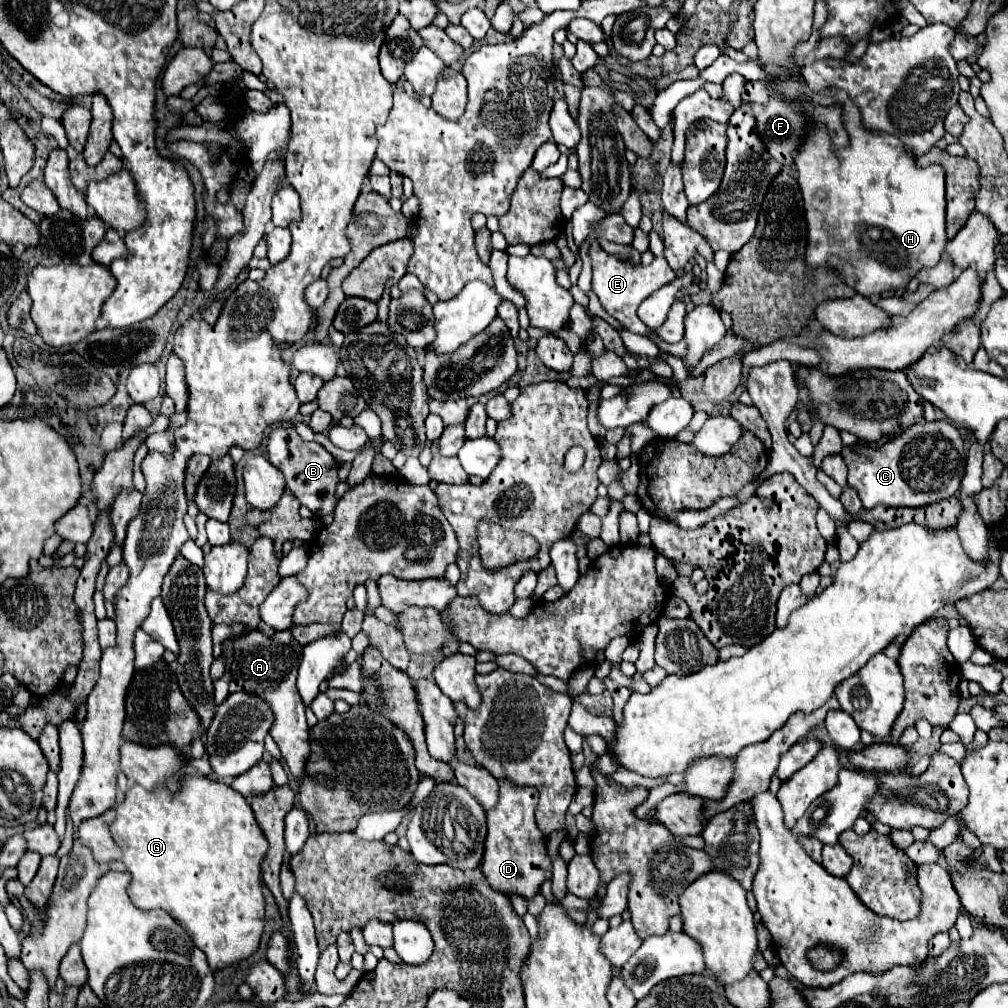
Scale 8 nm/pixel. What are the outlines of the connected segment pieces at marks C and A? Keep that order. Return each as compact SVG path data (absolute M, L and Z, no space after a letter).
M926 419L912 425L910 431L904 431L904 435L884 443L878 449L868 447L868 445L850 445L850 447L844 447L840 455L844 457L844 461L848 465L848 485L858 491L864 509L872 509L876 505L924 507L924 505L948 499L958 493L960 479L964 475L964 465L966 465L964 441L962 441L960 431L948 421L932 421L930 423Z
M290 629L276 631L274 635L264 635L262 631L250 631L242 637L234 637L230 641L230 645L234 649L234 657L230 663L230 675L232 675L230 693L246 691L268 703L268 707L274 715L270 735L276 741L276 745L280 747L282 757L286 759L292 775L296 779L300 779L302 771L304 771L304 763L310 755L304 703L296 689L296 671L298 671L304 647L294 639Z

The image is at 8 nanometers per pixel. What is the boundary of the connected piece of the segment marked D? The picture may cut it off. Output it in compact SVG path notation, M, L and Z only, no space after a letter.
M498 779L498 803L496 807L486 811L488 835L484 841L482 871L488 883L504 895L518 893L528 899L540 889L542 881L552 875L552 863L548 863L550 857L542 841L542 831L538 829L534 819L536 803L536 787L516 785L508 779Z

